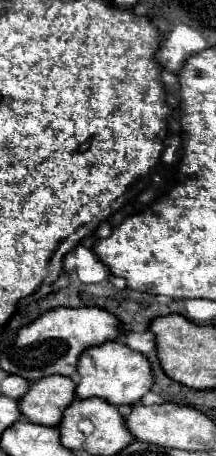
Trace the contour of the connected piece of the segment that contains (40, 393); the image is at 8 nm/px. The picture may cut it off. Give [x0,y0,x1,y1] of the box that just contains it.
[17,376,75,426]

